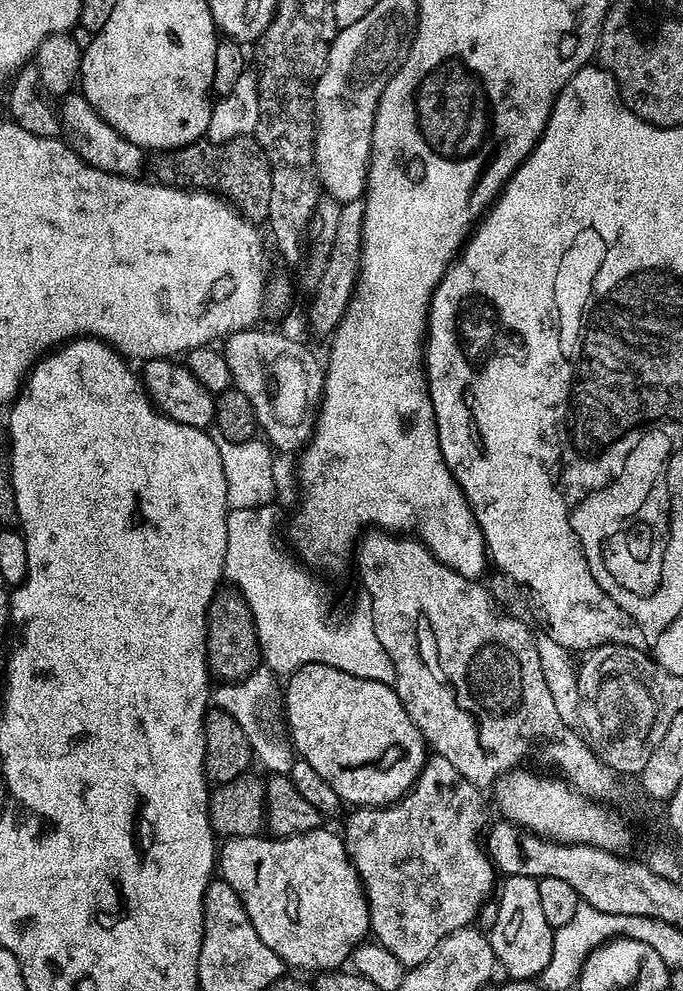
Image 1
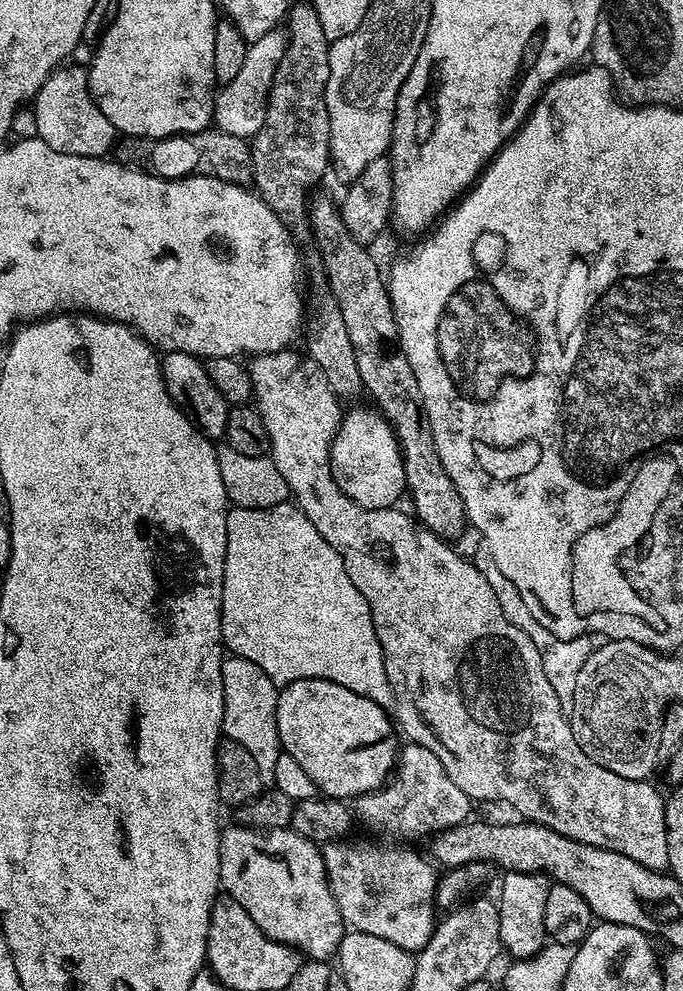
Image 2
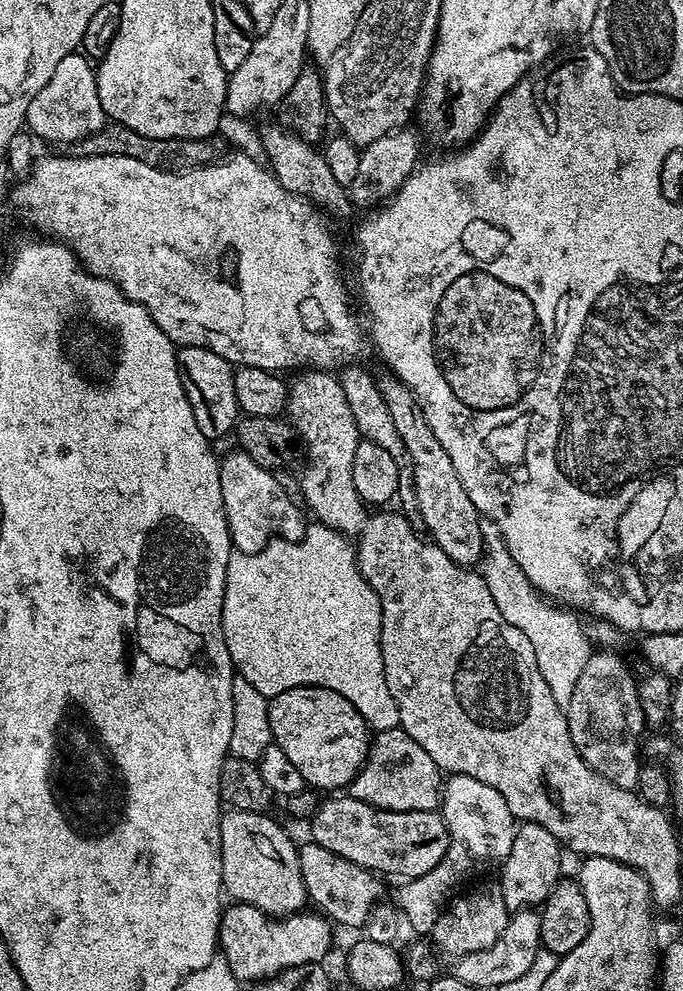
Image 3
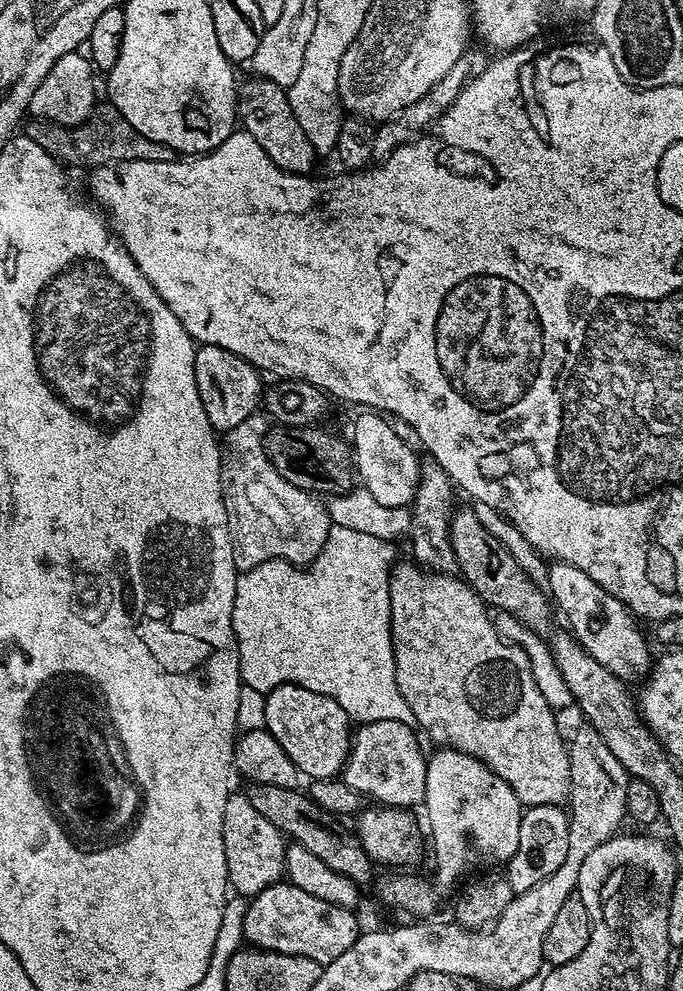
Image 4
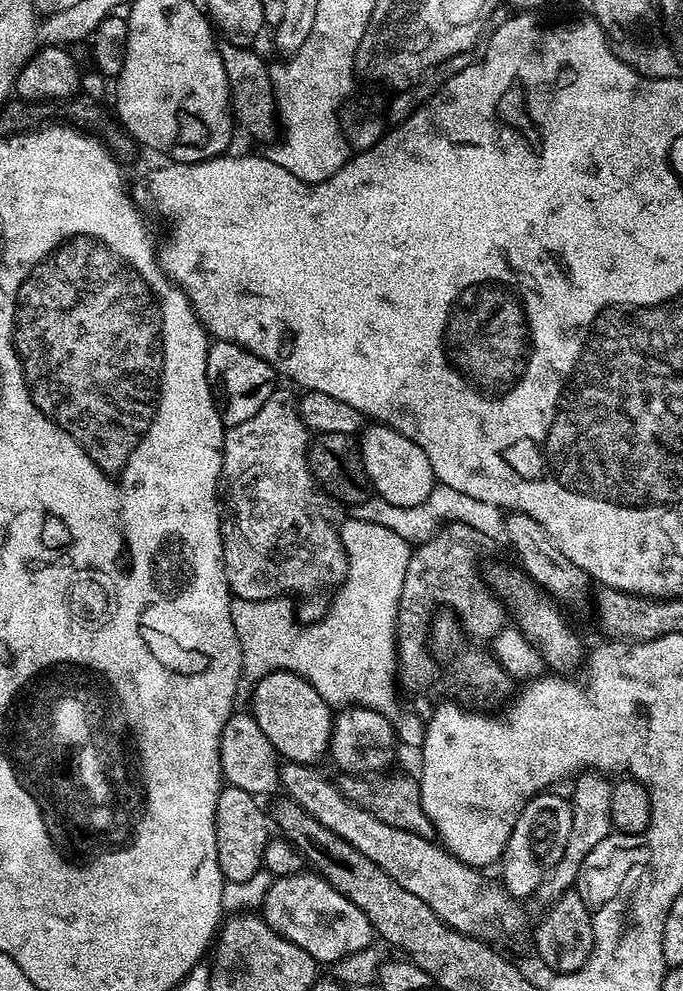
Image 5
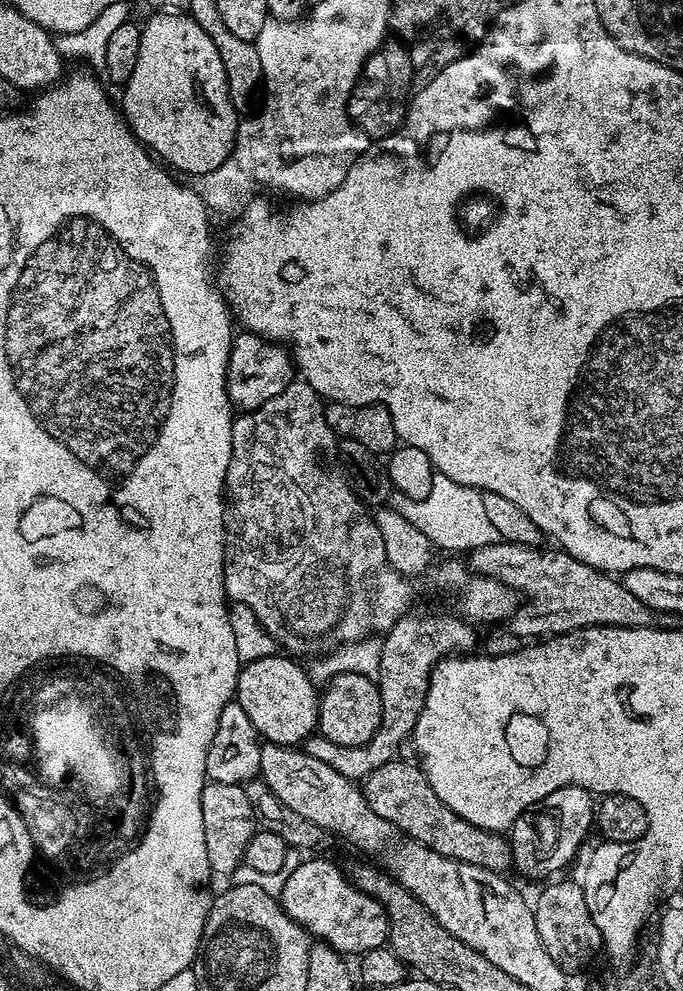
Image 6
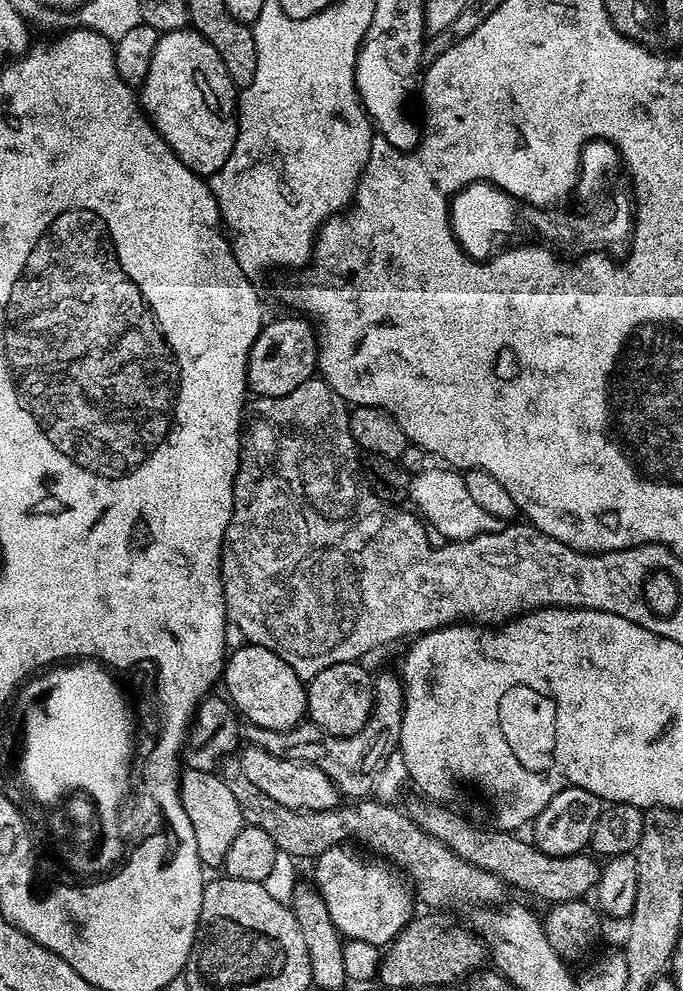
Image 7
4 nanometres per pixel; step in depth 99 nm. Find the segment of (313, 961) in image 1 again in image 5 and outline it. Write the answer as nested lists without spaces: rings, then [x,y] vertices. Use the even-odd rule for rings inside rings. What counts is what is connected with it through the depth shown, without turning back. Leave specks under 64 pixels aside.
[[[231,786],[221,787],[216,803],[216,845],[218,846],[218,866],[225,881],[246,882],[250,874],[261,871],[264,851],[270,839],[270,820],[260,809],[261,801]]]

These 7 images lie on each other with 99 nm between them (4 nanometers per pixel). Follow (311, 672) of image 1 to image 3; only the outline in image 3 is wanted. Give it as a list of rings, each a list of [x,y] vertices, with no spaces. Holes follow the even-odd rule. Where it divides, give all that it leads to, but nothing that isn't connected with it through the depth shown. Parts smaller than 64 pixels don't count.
[[[295,688],[271,697],[269,703],[270,730],[272,738],[286,758],[298,766],[305,785],[313,789],[347,789],[358,770],[366,762],[370,747],[368,724],[334,690],[325,688]]]

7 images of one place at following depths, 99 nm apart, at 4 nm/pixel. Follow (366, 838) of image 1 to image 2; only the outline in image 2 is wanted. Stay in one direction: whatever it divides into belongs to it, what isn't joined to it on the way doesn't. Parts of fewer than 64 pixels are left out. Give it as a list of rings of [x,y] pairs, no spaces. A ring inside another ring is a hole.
[[[408,742],[399,749],[396,767],[388,777],[384,787],[368,792],[365,796],[355,797],[350,807],[355,819],[376,832],[385,832],[388,836],[397,836],[400,840],[412,840],[415,836],[431,837],[433,834],[454,828],[465,823],[468,811],[474,808],[468,799],[446,774],[446,766],[426,750],[426,746]],[[333,842],[323,845],[324,865],[332,897],[338,902],[338,910],[351,931],[372,934],[400,946],[402,950],[418,954],[430,942],[432,931],[438,923],[434,907],[434,880],[424,876],[424,864],[415,856],[400,848],[387,848],[384,844],[348,844]]]

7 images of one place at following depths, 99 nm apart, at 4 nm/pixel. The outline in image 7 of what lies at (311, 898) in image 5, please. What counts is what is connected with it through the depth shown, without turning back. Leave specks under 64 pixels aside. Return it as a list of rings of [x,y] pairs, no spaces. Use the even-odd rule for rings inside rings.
[[[341,846],[315,857],[316,869],[311,879],[316,891],[326,902],[326,910],[330,910],[330,918],[334,918],[334,926],[340,931],[341,937],[388,946],[414,916],[413,893],[387,863],[375,859],[360,860],[355,850],[352,846]]]

